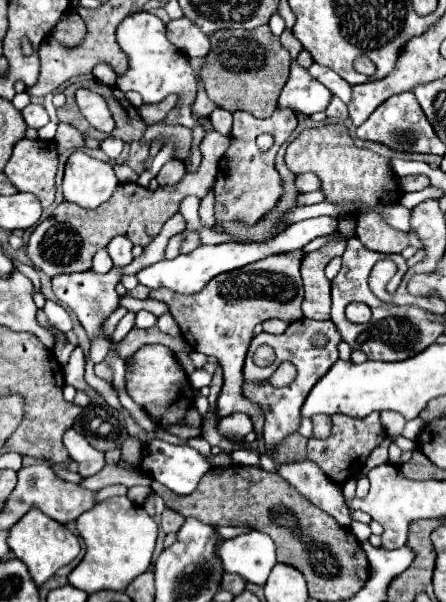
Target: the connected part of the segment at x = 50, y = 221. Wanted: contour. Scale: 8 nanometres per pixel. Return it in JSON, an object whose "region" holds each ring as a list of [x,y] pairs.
{"region":[[[206,131],[200,153],[202,163],[196,173],[186,173],[180,183],[172,187],[158,187],[156,191],[150,191],[138,183],[120,183],[114,191],[114,195],[100,205],[98,209],[86,211],[78,207],[76,203],[60,203],[54,209],[54,215],[42,221],[30,235],[28,241],[28,257],[32,259],[36,269],[42,269],[48,277],[56,277],[62,273],[76,273],[76,271],[88,271],[92,265],[92,257],[98,249],[106,247],[108,241],[116,235],[128,237],[134,245],[146,247],[154,241],[154,237],[160,233],[162,225],[178,211],[180,203],[188,195],[196,195],[198,199],[204,199],[216,183],[218,173],[218,161],[228,149],[230,137],[224,137],[216,131]]]}

